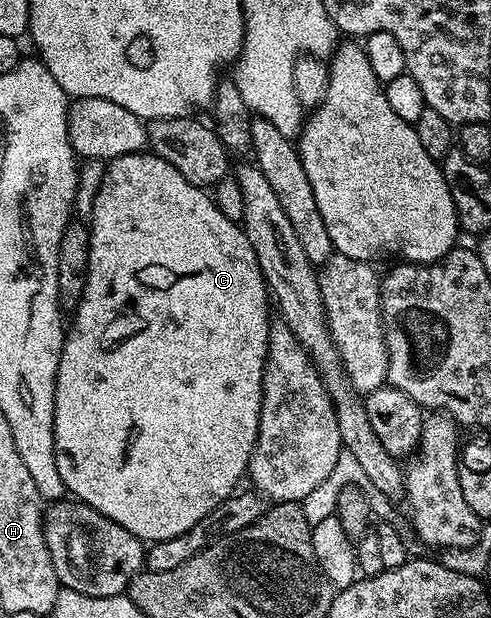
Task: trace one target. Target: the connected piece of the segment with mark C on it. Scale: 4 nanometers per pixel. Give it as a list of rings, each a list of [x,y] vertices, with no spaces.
[[[152,152],[119,156],[106,165],[105,175],[102,178],[102,183],[99,184],[98,195],[95,196],[93,215],[88,223],[88,228],[89,267],[87,268],[87,284],[83,288],[83,296],[79,300],[77,309],[72,311],[73,327],[71,325],[68,327],[65,343],[61,349],[59,372],[55,380],[55,420],[53,421],[53,431],[55,432],[55,448],[58,453],[59,476],[63,476],[63,484],[66,491],[76,501],[95,508],[95,512],[107,516],[107,520],[115,520],[115,524],[127,528],[127,532],[131,532],[142,542],[152,544],[159,540],[171,540],[171,536],[183,536],[183,532],[187,532],[187,528],[195,528],[195,524],[199,524],[199,520],[203,520],[203,516],[207,516],[212,510],[219,508],[219,504],[223,504],[223,500],[232,498],[235,491],[240,487],[237,485],[240,484],[241,478],[243,482],[246,477],[249,461],[255,448],[257,433],[259,432],[259,412],[261,411],[261,401],[263,400],[263,376],[265,375],[265,361],[269,355],[269,328],[271,325],[269,306],[271,310],[271,295],[268,286],[265,285],[263,272],[259,268],[259,260],[255,256],[255,248],[251,248],[251,240],[247,240],[244,229],[238,223],[227,220],[227,216],[223,216],[223,212],[219,212],[219,208],[213,202],[212,197],[202,187],[191,184],[179,171],[171,168],[171,164],[167,164],[167,160],[158,158]]]

